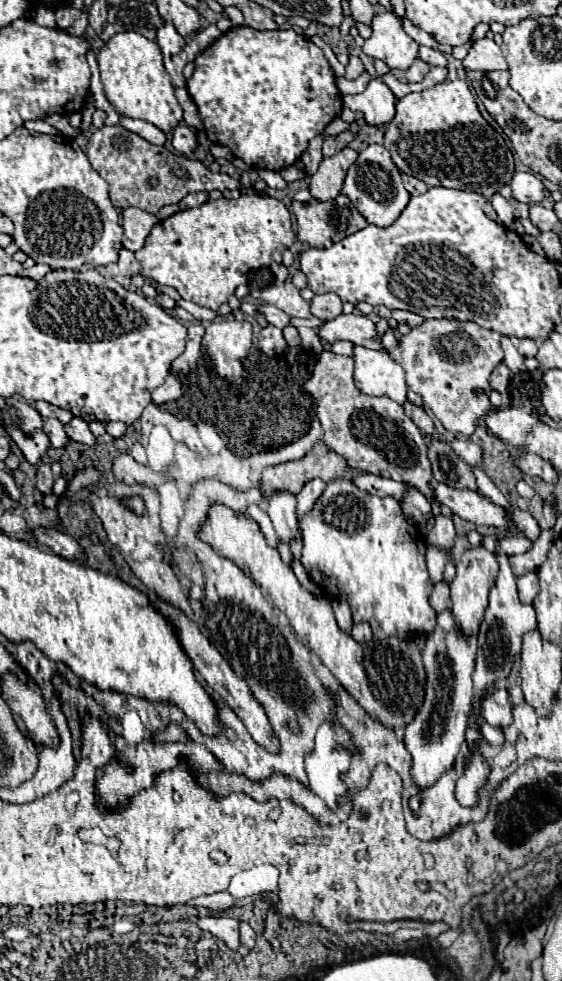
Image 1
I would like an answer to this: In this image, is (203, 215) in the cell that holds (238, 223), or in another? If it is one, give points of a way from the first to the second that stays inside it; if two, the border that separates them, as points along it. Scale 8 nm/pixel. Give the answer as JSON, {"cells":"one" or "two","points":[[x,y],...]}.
{"cells":"one","points":[[220,220]]}

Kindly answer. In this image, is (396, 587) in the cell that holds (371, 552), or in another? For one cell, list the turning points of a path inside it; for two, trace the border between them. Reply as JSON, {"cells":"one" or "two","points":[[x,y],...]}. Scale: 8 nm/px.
{"cells":"one","points":[[387,576]]}

